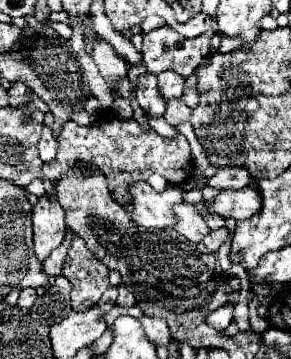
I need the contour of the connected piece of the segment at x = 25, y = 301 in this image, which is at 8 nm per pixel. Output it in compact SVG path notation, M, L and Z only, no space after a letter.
M26 287L26 289L22 289L22 291L20 291L18 307L22 307L22 309L30 309L30 307L34 305L34 301L36 301L36 289Z

